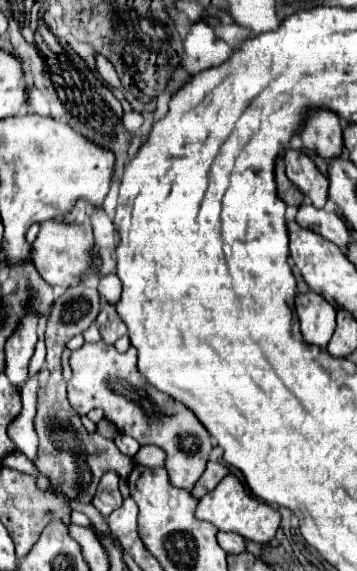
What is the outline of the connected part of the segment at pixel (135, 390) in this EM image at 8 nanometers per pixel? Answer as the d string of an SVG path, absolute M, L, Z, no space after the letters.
M104 342L84 344L80 350L72 352L70 366L74 376L68 382L70 404L80 416L88 414L92 408L102 408L104 416L118 428L118 432L132 436L140 444L160 446L166 452L166 470L172 484L190 492L206 468L212 450L210 434L192 410L150 386L138 372L136 358L138 352L132 346L126 354L120 354L114 346Z

